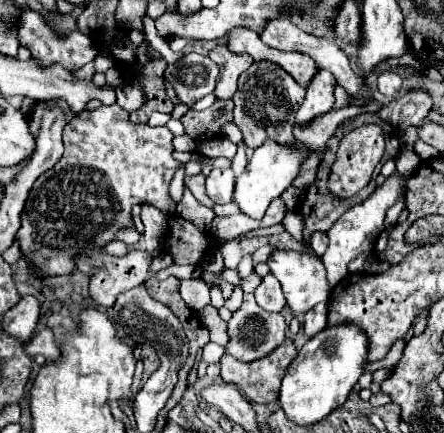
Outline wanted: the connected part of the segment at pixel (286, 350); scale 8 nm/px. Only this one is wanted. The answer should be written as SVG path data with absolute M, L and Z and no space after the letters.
M287 339L283 345L279 345L271 355L267 355L259 361L253 361L253 363L241 363L231 355L223 355L221 357L221 379L225 383L235 385L243 395L247 395L255 403L277 403L283 373L295 357L297 357L297 349L291 339Z

